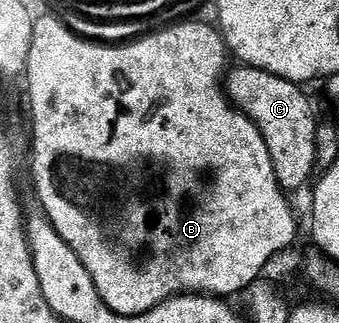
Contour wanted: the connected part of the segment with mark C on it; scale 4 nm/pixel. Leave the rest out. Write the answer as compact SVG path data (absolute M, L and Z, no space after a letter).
M246 64L232 65L225 74L225 93L231 105L238 107L261 132L273 160L274 174L287 192L301 187L317 168L316 132L319 124L315 122L311 104L302 90L298 83Z

